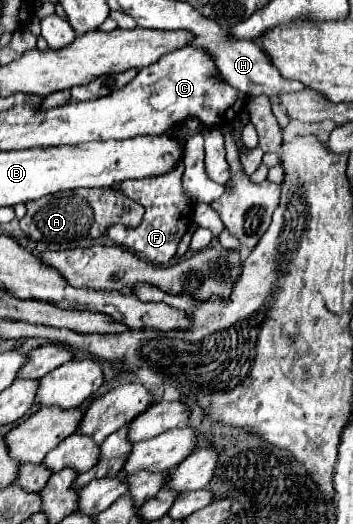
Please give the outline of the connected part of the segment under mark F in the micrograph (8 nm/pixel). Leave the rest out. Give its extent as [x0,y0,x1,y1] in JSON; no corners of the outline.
[105,163,193,263]

